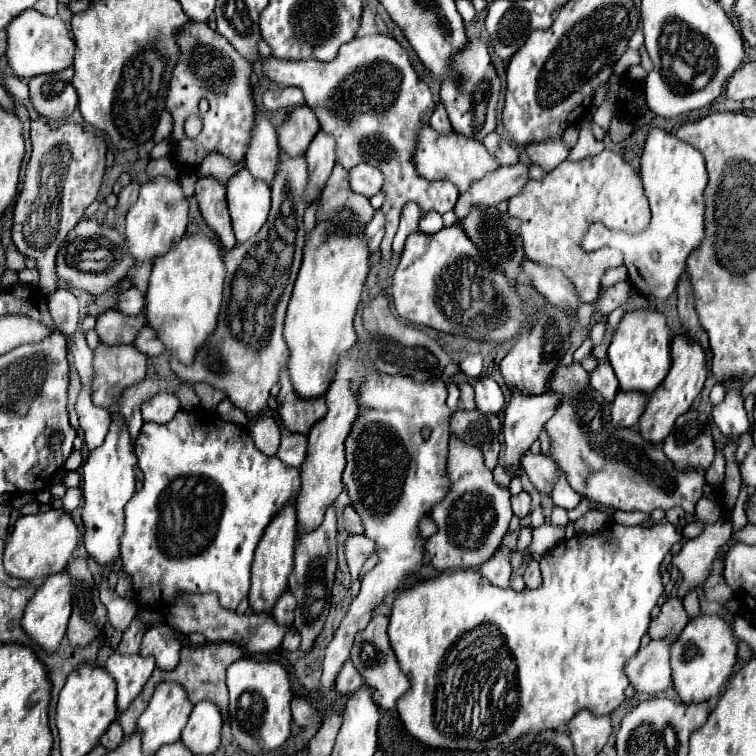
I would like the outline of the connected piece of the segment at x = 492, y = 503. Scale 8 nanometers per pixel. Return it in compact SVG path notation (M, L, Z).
M451 434L449 440L447 470L451 478L451 490L443 502L431 510L439 532L427 540L427 554L439 572L445 572L447 568L479 568L497 552L501 538L507 532L509 520L513 516L509 506L511 494L507 488L495 484L491 470L485 466L481 450L455 438L455 434Z

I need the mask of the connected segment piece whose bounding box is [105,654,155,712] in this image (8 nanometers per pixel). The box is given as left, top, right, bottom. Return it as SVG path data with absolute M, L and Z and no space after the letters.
M111 654L105 670L113 676L117 684L117 710L127 710L127 706L133 702L133 698L143 690L145 682L149 680L151 672L155 668L153 656L127 656L127 654Z

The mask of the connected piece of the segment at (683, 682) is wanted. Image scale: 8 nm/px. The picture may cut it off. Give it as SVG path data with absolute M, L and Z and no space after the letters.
M719 616L693 618L671 646L673 686L685 704L705 702L721 694L725 680L731 676L737 662L737 640L731 626Z

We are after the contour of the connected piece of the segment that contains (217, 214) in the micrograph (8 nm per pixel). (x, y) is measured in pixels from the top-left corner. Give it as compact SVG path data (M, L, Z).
M199 178L195 198L199 202L199 210L207 226L219 236L223 250L231 250L237 240L231 228L231 218L225 200L225 186L215 178Z

